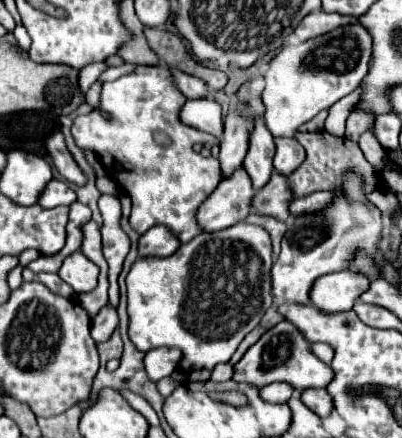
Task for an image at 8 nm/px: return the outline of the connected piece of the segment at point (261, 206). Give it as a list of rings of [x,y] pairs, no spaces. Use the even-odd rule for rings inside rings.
[[[273,173],[271,181],[255,191],[251,199],[251,209],[253,213],[271,215],[279,221],[285,221],[289,217],[289,209],[287,209],[289,201],[291,201],[291,191],[287,179],[279,173]]]

